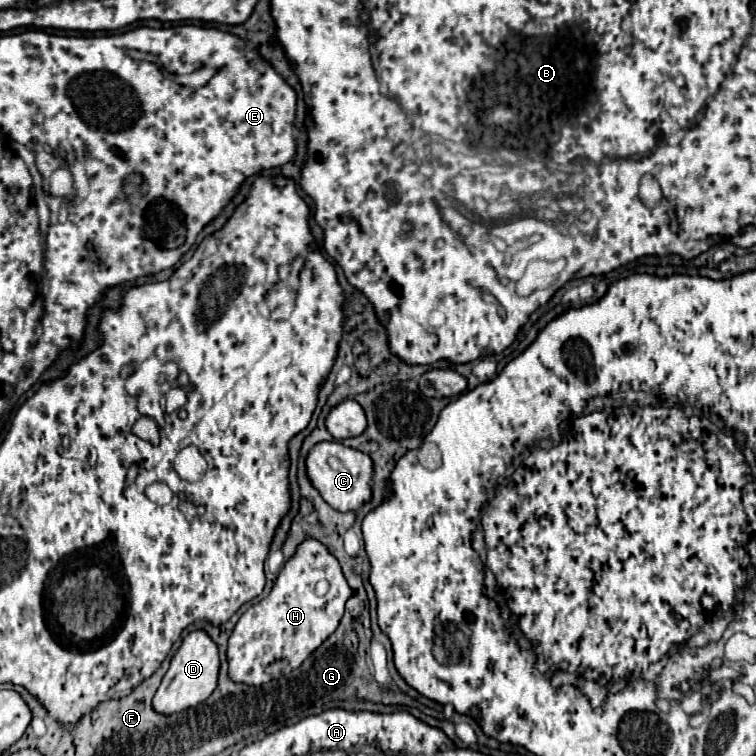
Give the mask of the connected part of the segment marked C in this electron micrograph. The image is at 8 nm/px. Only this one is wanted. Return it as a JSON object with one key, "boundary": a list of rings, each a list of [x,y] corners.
{"boundary":[[[333,440],[333,442],[315,444],[307,454],[305,470],[313,488],[321,494],[321,498],[339,512],[357,510],[371,496],[371,486],[369,486],[371,472],[373,472],[371,458],[355,448],[343,446],[341,442]]]}

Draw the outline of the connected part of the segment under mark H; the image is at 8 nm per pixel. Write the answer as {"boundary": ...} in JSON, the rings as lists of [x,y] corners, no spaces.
{"boundary":[[[305,538],[285,562],[269,596],[247,608],[235,624],[227,646],[231,680],[259,686],[299,668],[335,632],[351,594],[337,558],[319,540]]]}

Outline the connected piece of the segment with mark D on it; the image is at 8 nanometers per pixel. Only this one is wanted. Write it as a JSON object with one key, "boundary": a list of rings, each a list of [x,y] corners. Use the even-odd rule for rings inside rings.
{"boundary":[[[193,630],[189,632],[179,650],[175,652],[175,656],[171,658],[171,666],[163,676],[163,682],[153,698],[155,710],[163,712],[163,714],[171,714],[171,712],[181,712],[187,710],[203,700],[207,700],[211,696],[211,692],[217,688],[217,676],[219,676],[219,650],[217,644],[211,640],[211,636],[205,630]]]}

